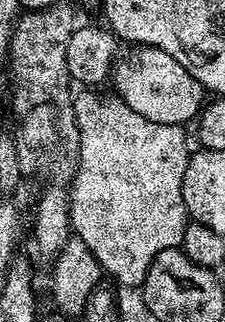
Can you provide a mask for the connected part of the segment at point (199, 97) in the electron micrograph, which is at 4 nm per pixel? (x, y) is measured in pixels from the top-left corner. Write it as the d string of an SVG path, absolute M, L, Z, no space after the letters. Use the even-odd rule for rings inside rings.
M140 46L125 60L117 59L111 69L110 84L120 95L119 103L130 106L142 118L150 118L150 122L187 125L187 120L192 122L199 117L206 103L206 89L161 48Z

